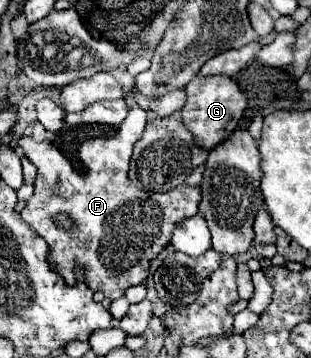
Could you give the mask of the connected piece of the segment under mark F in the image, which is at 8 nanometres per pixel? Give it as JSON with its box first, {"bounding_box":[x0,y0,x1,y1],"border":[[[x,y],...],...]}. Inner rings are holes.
{"bounding_box":[18,96,200,300],"border":[[[126,96],[126,104],[128,116],[116,132],[108,138],[86,140],[80,146],[76,166],[48,140],[36,142],[32,136],[22,136],[18,140],[18,146],[38,168],[34,194],[20,212],[22,220],[46,240],[52,252],[50,260],[56,264],[56,270],[68,286],[76,284],[74,266],[80,264],[86,268],[86,286],[90,290],[104,292],[110,300],[120,298],[126,288],[146,280],[150,260],[170,244],[176,222],[196,214],[200,202],[200,190],[188,188],[186,184],[162,194],[148,194],[146,190],[136,190],[136,186],[128,182],[132,146],[140,140],[146,126],[146,112],[132,96]],[[60,212],[72,216],[76,224],[74,232],[64,232],[52,224],[52,216]]]}

